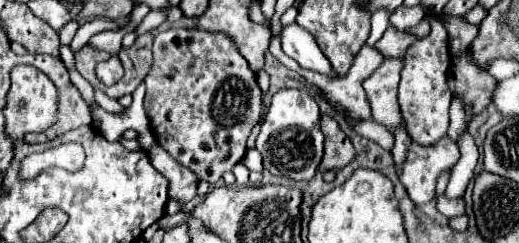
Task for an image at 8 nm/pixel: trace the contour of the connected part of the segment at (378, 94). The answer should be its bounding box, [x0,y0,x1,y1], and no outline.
[363,56,403,130]

